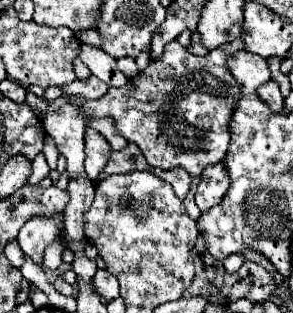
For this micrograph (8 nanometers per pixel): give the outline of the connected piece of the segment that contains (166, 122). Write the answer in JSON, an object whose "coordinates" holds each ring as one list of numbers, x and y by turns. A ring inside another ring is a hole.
{"coordinates":[[240,37,204,57,194,57,178,41,172,41,166,45,160,61,152,61,124,87,110,87,104,97,86,101,82,107,88,117,112,117,118,131,126,137,126,141,140,147,142,155,152,167,160,167,164,171,182,167,190,173,192,187,184,199,184,205,194,221,202,213,194,203,200,175,206,165,220,163,230,145,228,119,238,101,240,87,228,73,226,61,238,49,244,49]]}

